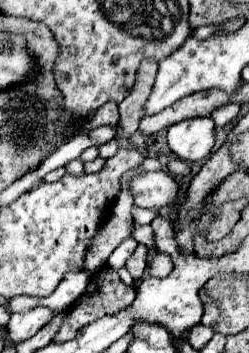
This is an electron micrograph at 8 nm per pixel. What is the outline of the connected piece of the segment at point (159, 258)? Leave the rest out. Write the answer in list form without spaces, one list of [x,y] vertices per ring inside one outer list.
[[[156,254],[156,256],[152,258],[152,262],[150,262],[150,274],[152,274],[154,278],[164,278],[164,276],[168,276],[172,268],[174,268],[174,264],[172,264],[170,256],[166,256],[166,254]]]

